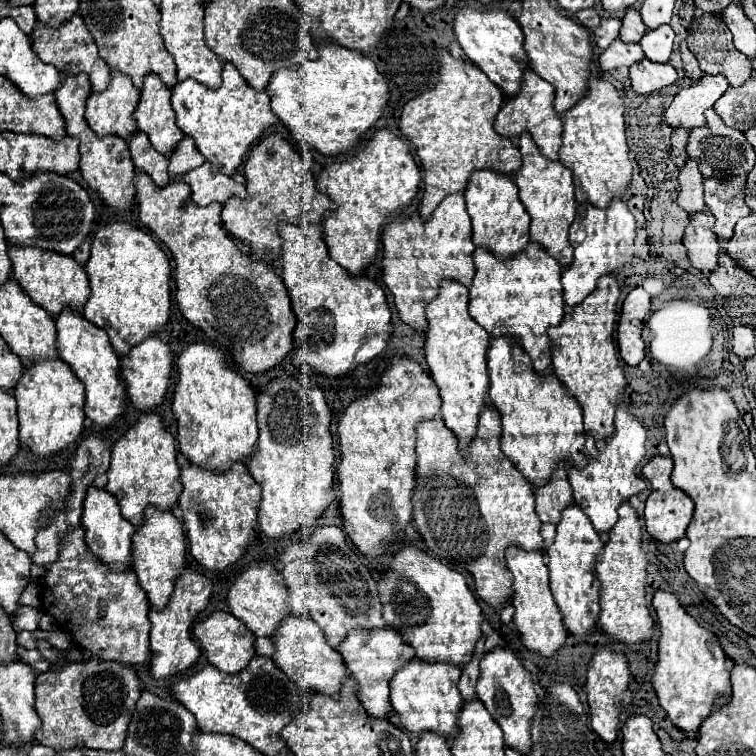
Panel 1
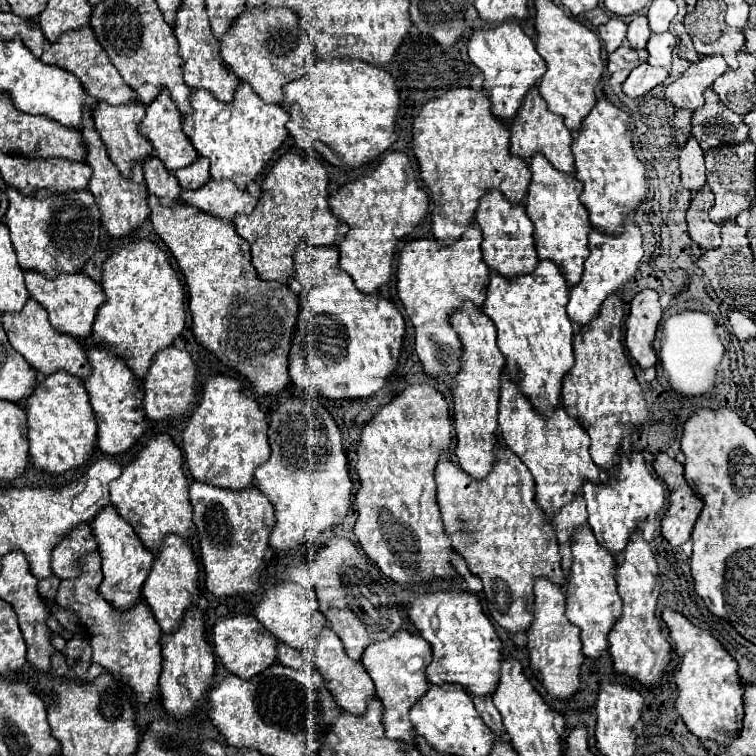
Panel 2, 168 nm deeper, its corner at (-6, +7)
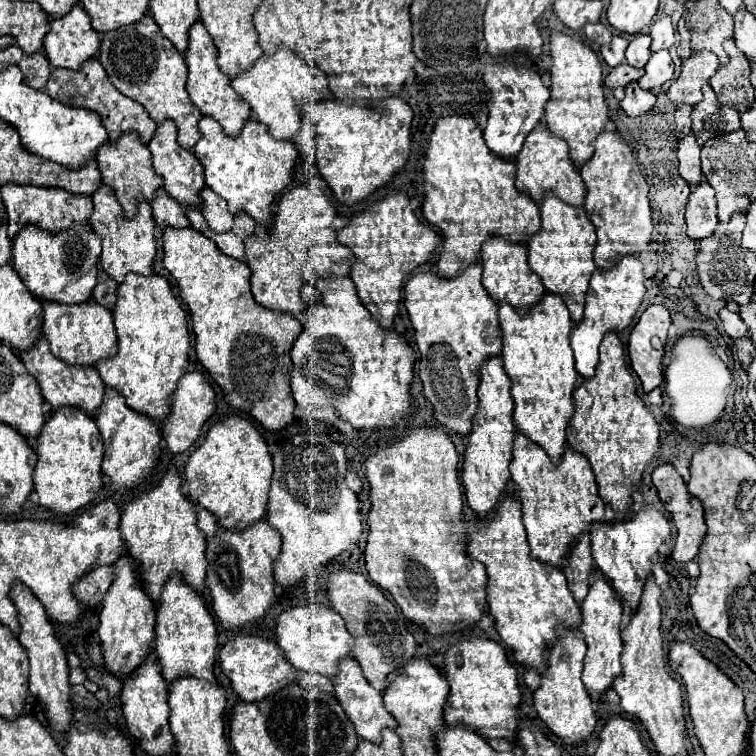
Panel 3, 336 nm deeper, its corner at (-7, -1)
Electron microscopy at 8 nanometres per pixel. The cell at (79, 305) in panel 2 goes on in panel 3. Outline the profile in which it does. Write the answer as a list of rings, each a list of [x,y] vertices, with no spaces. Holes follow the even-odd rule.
[[[42,301],[44,307],[44,337],[50,343],[50,351],[66,361],[68,365],[88,365],[96,367],[100,359],[110,359],[116,355],[116,333],[112,313],[98,305],[96,301],[86,301],[80,305],[62,305]]]

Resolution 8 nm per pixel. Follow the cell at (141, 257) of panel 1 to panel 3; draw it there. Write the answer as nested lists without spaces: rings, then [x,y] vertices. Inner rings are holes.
[[[128,273],[124,283],[118,285],[118,301],[112,313],[118,335],[118,353],[100,361],[96,369],[106,387],[116,389],[132,411],[162,423],[170,413],[172,391],[176,391],[180,377],[186,373],[190,351],[186,311],[164,277]]]

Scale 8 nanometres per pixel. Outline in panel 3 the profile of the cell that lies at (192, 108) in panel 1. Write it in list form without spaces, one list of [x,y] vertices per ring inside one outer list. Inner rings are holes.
[[[202,117],[200,135],[202,139],[194,145],[194,155],[204,167],[206,185],[222,199],[226,199],[232,215],[240,211],[248,213],[256,223],[264,225],[270,231],[274,217],[272,205],[276,197],[292,183],[292,169],[298,157],[296,145],[290,141],[274,139],[268,129],[256,119],[250,119],[244,125],[238,139],[232,139],[222,131],[218,121],[214,121],[212,117]]]

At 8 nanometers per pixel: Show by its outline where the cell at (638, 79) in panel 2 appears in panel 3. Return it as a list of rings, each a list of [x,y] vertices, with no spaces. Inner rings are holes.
[[[630,83],[626,85],[626,97],[620,101],[620,107],[628,117],[638,117],[650,111],[654,103],[656,103],[656,95],[652,91],[642,89],[638,83]]]

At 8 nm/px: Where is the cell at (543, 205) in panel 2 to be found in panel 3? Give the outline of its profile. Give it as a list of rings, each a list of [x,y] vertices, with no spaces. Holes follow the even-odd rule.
[[[552,193],[540,205],[542,229],[528,243],[528,265],[542,279],[544,287],[552,295],[560,295],[566,303],[572,321],[580,323],[584,317],[584,295],[592,271],[596,269],[592,251],[596,247],[596,231],[582,207],[570,207]]]

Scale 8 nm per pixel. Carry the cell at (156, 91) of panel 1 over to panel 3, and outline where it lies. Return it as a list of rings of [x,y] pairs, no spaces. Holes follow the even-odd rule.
[[[164,121],[162,125],[158,125],[156,135],[150,141],[150,153],[152,153],[152,163],[154,163],[154,171],[164,179],[164,189],[166,193],[180,203],[182,207],[192,207],[192,209],[200,209],[202,207],[202,197],[200,191],[206,187],[204,183],[204,171],[200,161],[194,157],[194,153],[182,149],[176,141],[176,125],[172,121]]]

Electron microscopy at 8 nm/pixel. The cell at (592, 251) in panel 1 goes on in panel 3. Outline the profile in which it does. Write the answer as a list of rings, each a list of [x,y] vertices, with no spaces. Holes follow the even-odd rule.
[[[622,257],[610,271],[596,269],[590,279],[590,289],[586,293],[586,307],[584,307],[584,319],[572,329],[570,345],[574,351],[576,371],[584,379],[590,379],[596,373],[598,365],[598,347],[606,333],[622,333],[636,317],[636,311],[642,303],[646,289],[644,289],[644,275],[642,275],[642,263],[638,257]]]

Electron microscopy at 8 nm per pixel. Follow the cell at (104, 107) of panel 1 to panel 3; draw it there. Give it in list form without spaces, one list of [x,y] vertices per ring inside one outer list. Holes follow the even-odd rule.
[[[134,133],[120,137],[118,143],[104,143],[104,147],[100,147],[100,151],[96,155],[96,163],[98,163],[98,169],[102,173],[104,185],[108,185],[112,189],[118,203],[122,205],[124,217],[132,219],[138,211],[140,199],[152,201],[154,193],[160,187],[164,187],[164,181],[160,179],[160,175],[156,175],[156,171],[152,167],[152,155],[150,155],[148,147]]]

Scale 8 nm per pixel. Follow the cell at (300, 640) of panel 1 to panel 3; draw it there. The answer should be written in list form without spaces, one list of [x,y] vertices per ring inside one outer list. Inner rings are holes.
[[[344,657],[340,661],[340,673],[332,681],[334,681],[334,691],[336,691],[334,695],[340,701],[342,709],[346,711],[348,719],[354,723],[360,739],[370,741],[370,743],[382,743],[382,729],[396,729],[396,719],[384,709],[382,693],[366,681],[362,667],[356,663],[356,659]]]

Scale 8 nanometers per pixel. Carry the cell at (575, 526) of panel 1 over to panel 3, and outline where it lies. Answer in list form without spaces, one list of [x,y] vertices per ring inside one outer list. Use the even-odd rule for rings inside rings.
[[[594,571],[590,577],[590,593],[580,605],[582,609],[582,625],[580,633],[588,645],[588,653],[584,659],[584,671],[582,671],[582,681],[586,685],[586,691],[590,695],[600,695],[606,693],[614,679],[622,673],[620,667],[620,653],[622,653],[622,637],[620,637],[620,621],[622,621],[622,605],[616,597],[616,591],[612,585],[598,573]]]

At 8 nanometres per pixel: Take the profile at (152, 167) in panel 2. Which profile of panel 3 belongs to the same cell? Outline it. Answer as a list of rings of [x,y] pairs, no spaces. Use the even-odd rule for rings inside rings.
[[[160,189],[154,195],[152,211],[154,211],[154,221],[160,229],[164,229],[164,227],[174,227],[174,229],[190,227],[190,223],[186,219],[186,213],[184,213],[184,207],[176,205],[176,201],[170,199],[164,189]]]

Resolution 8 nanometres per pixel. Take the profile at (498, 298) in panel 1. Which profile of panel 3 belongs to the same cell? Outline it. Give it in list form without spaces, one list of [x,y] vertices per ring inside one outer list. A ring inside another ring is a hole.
[[[546,293],[542,301],[532,307],[532,313],[522,315],[508,303],[500,307],[498,311],[500,327],[502,327],[502,339],[504,339],[504,349],[502,349],[502,361],[504,361],[504,371],[508,373],[512,381],[512,397],[514,397],[514,423],[520,433],[524,433],[530,441],[538,443],[548,457],[558,463],[562,459],[562,453],[566,451],[566,427],[568,421],[574,415],[574,387],[578,383],[578,373],[574,369],[574,353],[570,349],[570,331],[572,331],[572,319],[570,313],[564,305],[564,301],[558,295]]]

